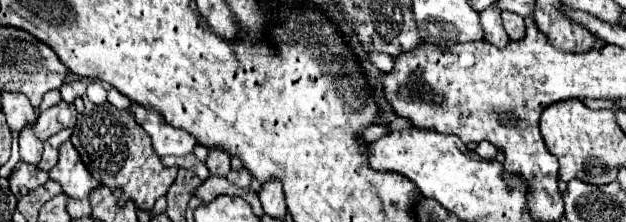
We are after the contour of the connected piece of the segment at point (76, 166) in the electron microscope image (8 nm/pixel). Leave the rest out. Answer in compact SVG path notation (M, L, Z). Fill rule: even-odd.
M70 140L64 142L58 152L60 158L58 164L50 170L50 178L56 180L70 198L86 198L88 192L98 186L98 180L84 168L80 154Z

